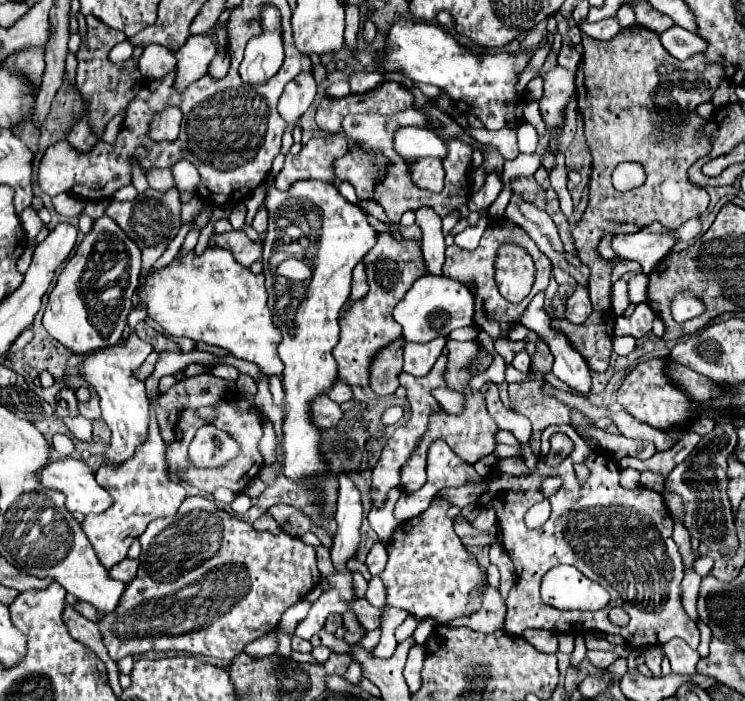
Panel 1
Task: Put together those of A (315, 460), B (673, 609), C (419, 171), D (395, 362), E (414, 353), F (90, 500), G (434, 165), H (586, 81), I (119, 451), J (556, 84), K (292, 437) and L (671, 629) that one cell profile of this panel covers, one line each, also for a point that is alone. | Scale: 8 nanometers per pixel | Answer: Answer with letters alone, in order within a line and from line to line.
A K
B L
C G
D
E
F
H
I
J

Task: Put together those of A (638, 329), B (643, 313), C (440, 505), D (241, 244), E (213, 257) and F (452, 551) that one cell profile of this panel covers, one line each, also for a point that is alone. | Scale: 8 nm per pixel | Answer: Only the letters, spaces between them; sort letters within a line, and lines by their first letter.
A B
C F
D
E

